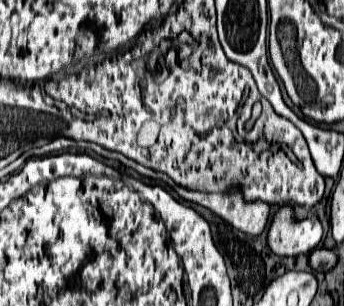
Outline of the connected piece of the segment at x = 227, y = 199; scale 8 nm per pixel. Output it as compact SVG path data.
M123 157L121 161L125 167L135 169L143 177L159 179L159 181L167 183L169 187L173 187L177 191L177 195L181 199L211 209L215 215L223 217L229 225L237 227L239 231L247 233L247 235L259 235L269 221L269 205L263 201L249 201L247 203L247 201L243 201L243 195L239 191L235 191L235 193L199 193L193 189L185 189L185 187L173 183L171 177L167 177L165 173L143 167L127 157Z

